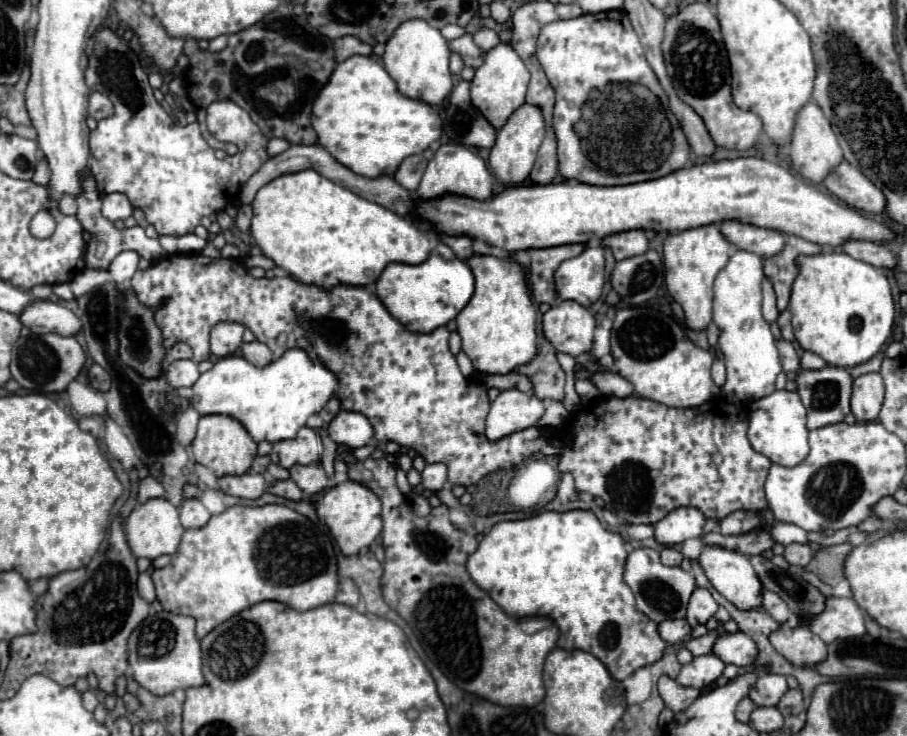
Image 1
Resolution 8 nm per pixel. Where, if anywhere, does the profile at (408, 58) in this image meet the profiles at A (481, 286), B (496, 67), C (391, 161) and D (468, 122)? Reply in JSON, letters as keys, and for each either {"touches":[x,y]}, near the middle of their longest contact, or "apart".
{"A":"apart","B":"apart","C":{"touches":[398,89]},"D":{"touches":[448,95]}}

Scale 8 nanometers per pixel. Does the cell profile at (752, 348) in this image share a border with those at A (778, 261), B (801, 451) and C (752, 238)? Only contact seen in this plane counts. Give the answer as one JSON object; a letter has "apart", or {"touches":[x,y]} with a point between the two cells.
{"A":{"touches":[762,268]},"B":{"touches":[764,395]},"C":{"touches":[750,252]}}

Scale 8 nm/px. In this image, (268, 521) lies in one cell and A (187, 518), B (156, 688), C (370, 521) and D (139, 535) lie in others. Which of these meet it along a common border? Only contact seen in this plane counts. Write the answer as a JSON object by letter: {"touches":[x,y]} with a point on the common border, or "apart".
{"A":{"touches":[198,528]},"B":{"touches":[185,615]},"C":{"touches":[325,527]},"D":{"touches":[179,544]}}

